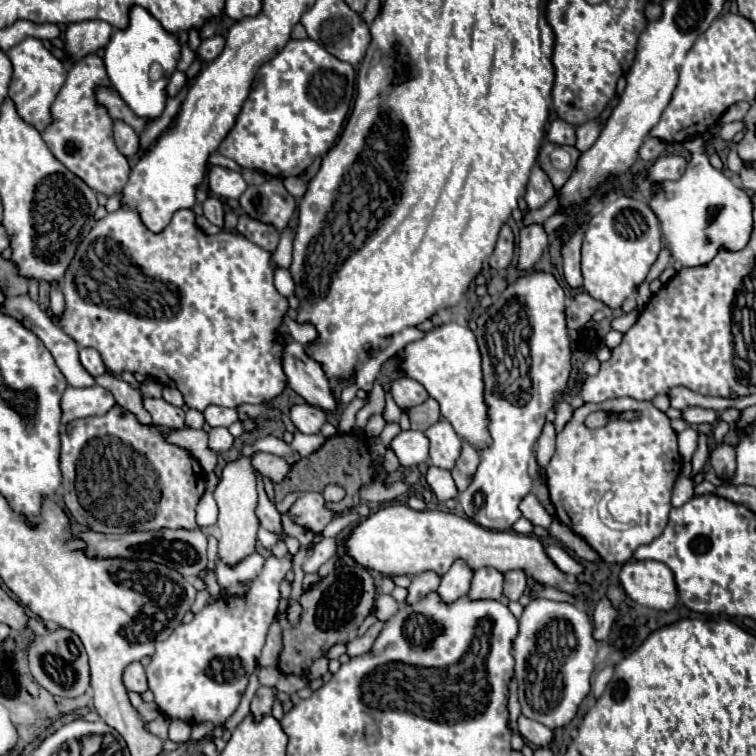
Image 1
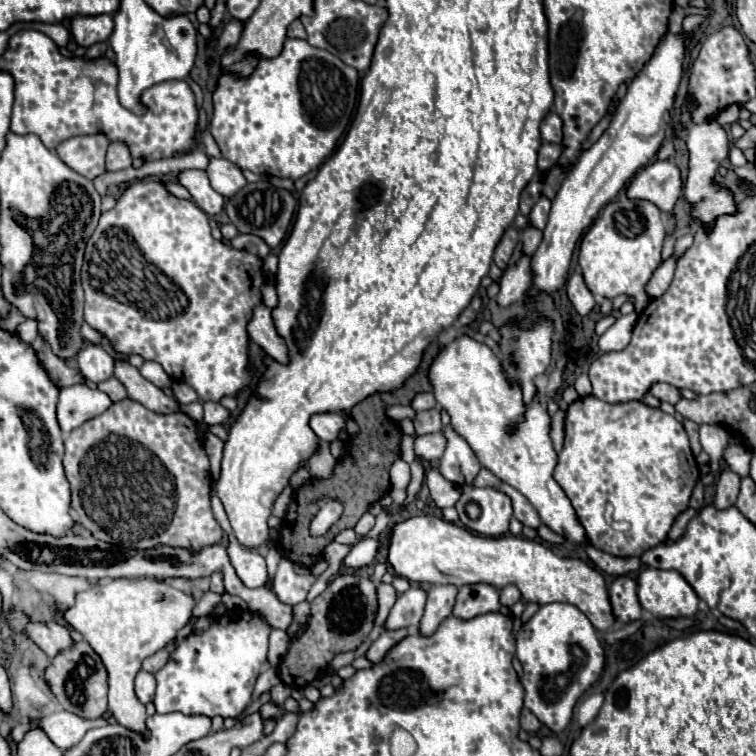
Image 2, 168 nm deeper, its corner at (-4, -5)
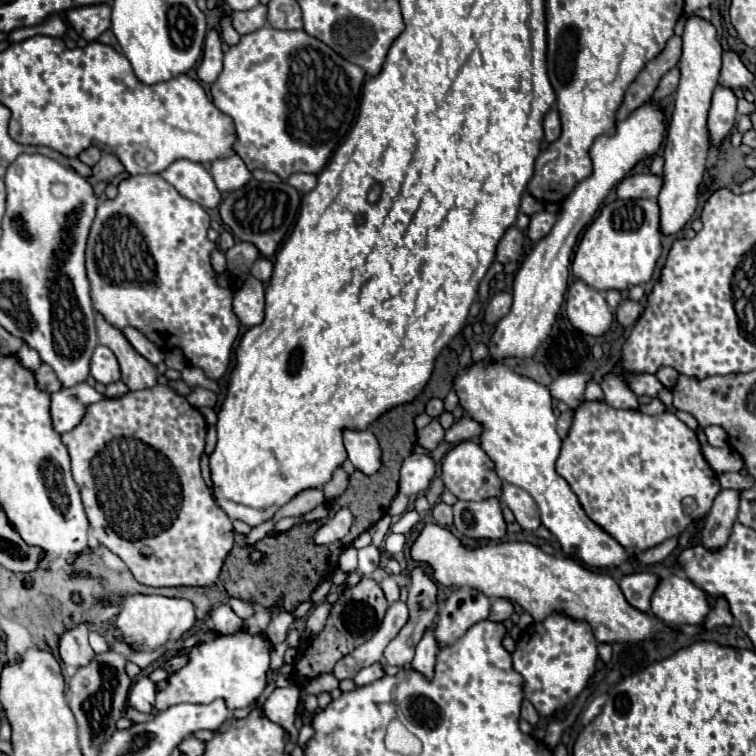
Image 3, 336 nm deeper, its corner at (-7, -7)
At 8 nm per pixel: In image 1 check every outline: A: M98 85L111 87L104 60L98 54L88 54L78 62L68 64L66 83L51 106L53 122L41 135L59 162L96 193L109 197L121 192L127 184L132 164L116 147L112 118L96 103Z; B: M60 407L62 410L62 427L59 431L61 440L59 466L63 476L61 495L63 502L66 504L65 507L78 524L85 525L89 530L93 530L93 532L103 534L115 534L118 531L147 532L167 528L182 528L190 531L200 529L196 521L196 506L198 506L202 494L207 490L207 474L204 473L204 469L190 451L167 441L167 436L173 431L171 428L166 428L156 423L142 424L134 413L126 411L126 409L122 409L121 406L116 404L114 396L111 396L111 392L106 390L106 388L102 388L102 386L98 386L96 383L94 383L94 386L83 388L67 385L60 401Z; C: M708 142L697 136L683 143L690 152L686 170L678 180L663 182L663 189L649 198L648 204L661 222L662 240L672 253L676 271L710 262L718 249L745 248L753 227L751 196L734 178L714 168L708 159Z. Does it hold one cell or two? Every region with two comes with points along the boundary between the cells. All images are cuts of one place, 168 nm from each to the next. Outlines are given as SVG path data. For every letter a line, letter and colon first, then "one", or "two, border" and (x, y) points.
A: one
B: two, border (116, 404), (105, 413), (73, 419), (62, 426)
C: one

